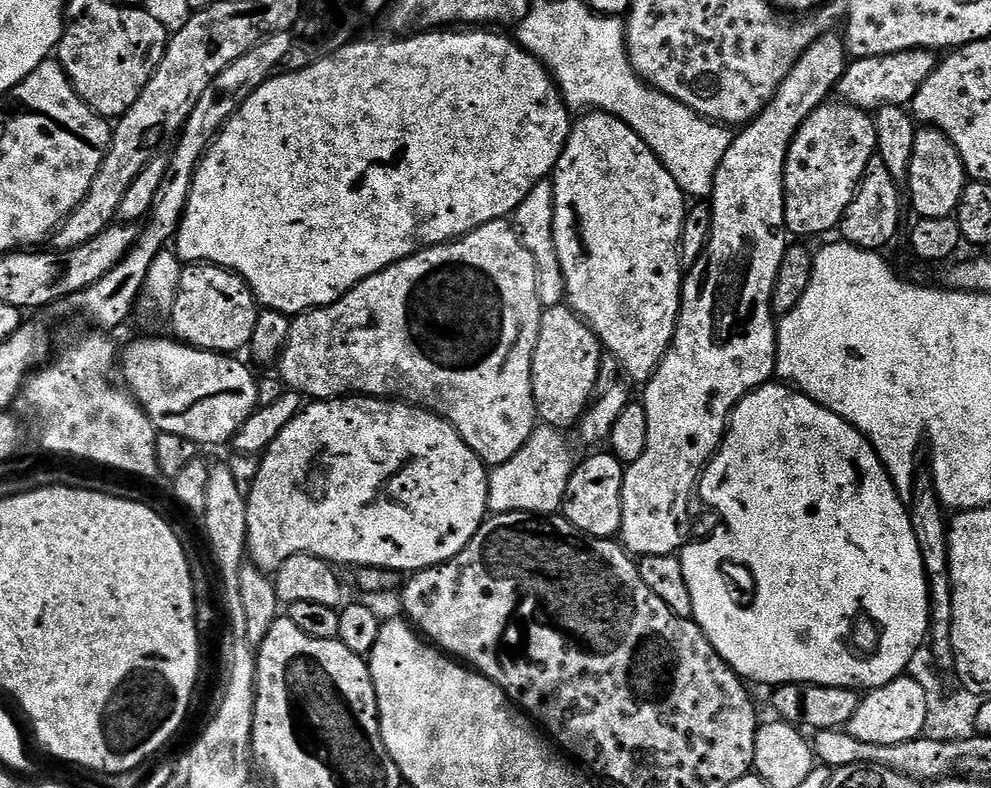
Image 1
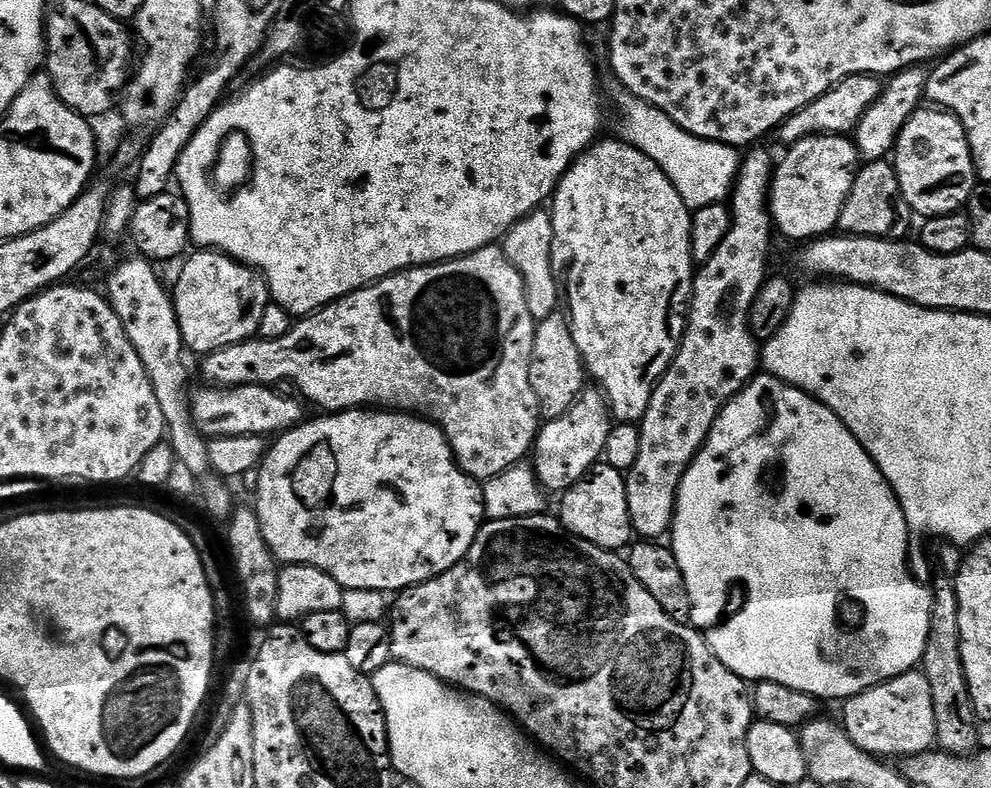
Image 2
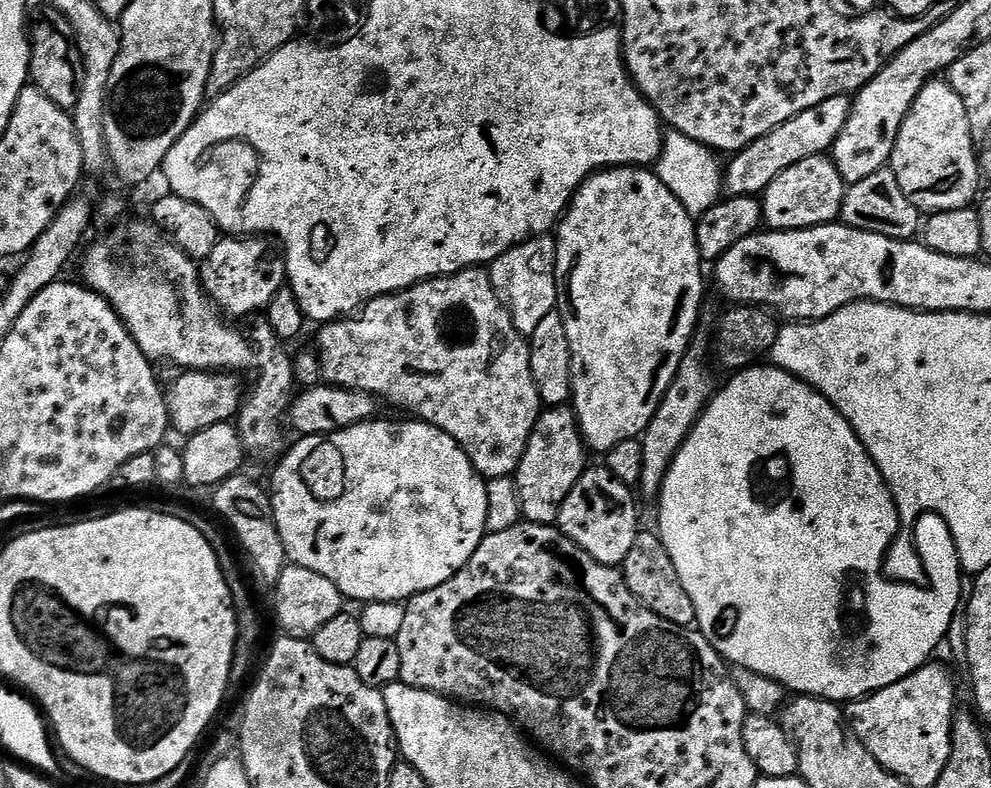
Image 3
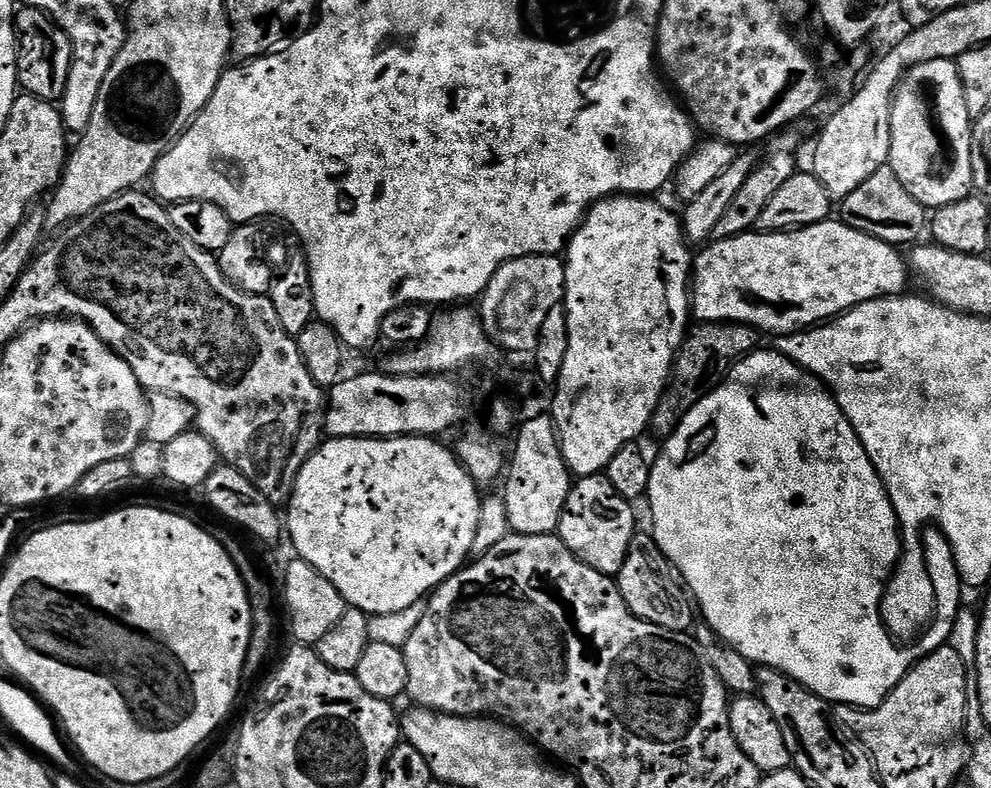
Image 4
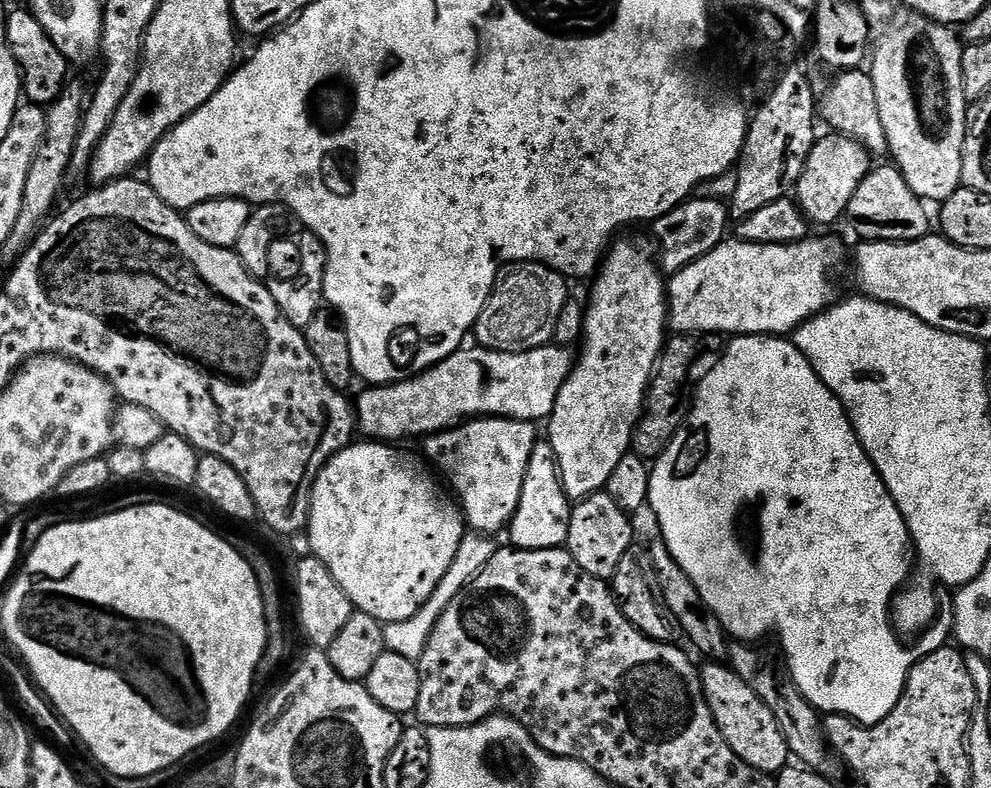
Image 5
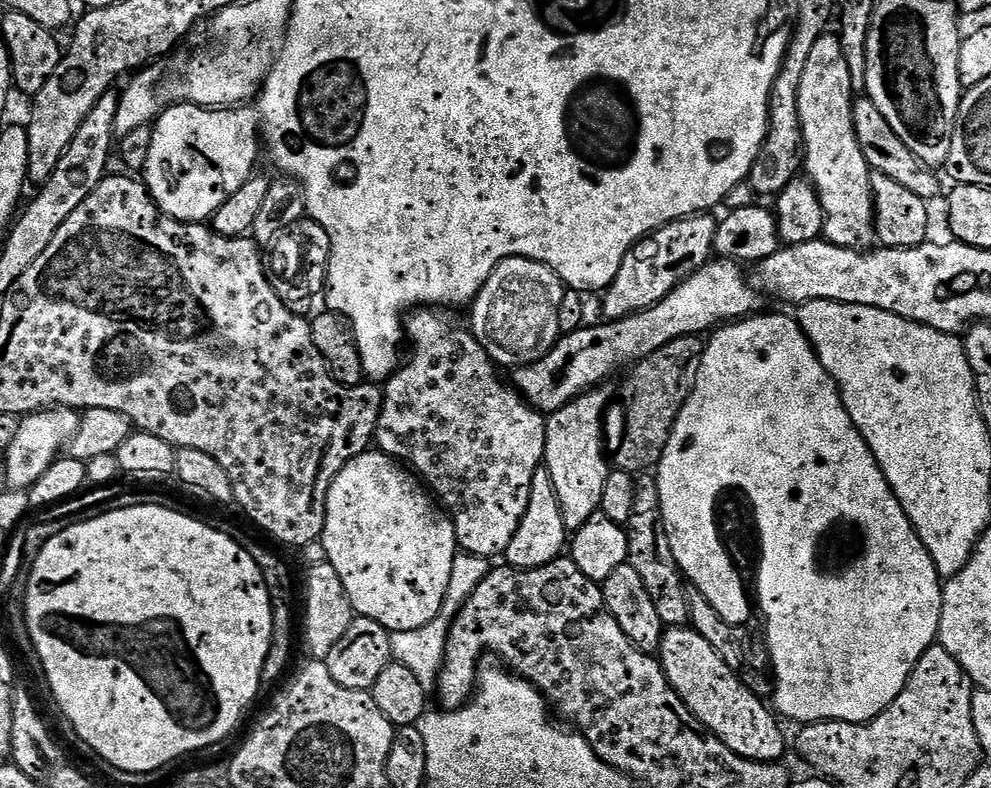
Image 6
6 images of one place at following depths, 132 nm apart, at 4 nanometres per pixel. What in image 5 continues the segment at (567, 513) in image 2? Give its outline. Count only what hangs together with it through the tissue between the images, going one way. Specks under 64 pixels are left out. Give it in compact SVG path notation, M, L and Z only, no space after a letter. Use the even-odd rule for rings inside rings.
M601 490L584 500L575 501L570 514L568 553L578 566L582 566L582 570L586 570L586 574L605 582L611 581L618 570L618 562L622 562L622 554L626 554L626 550L634 544L632 524L628 520L631 520L629 513L614 503L614 498L610 498L607 491Z

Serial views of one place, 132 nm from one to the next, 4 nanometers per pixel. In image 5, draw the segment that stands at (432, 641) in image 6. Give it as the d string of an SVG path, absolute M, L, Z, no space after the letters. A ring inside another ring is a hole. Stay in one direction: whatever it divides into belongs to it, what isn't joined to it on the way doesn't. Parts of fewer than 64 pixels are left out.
M469 531L464 535L458 546L458 554L454 554L454 562L450 562L450 570L446 570L446 574L442 574L442 582L438 582L438 586L434 586L434 594L430 594L430 598L426 598L426 602L420 607L418 614L406 618L406 622L390 622L384 625L384 647L387 651L402 654L402 658L419 661L422 650L426 648L426 642L434 630L438 618L442 618L446 606L450 606L450 602L454 602L454 598L458 598L458 594L463 592L468 587L468 583L482 571L486 562L490 562L490 558L494 558L498 544L497 541L492 540L495 539L491 535L474 531Z

